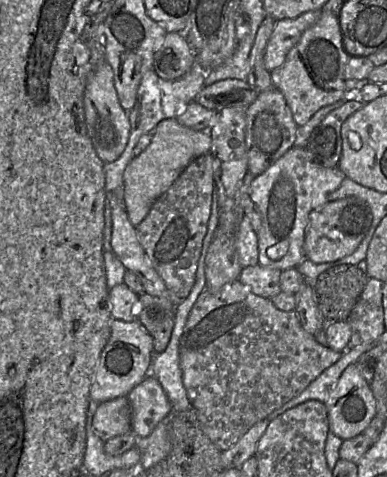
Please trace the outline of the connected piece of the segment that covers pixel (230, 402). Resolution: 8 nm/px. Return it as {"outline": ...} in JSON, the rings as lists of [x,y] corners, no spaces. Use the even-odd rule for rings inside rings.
{"outline":[[[239,279],[217,293],[207,289],[193,305],[180,340],[179,356],[183,384],[204,434],[221,451],[233,446],[254,424],[299,395],[344,352],[320,344],[304,330],[295,310],[282,311],[271,299],[256,295]]]}

